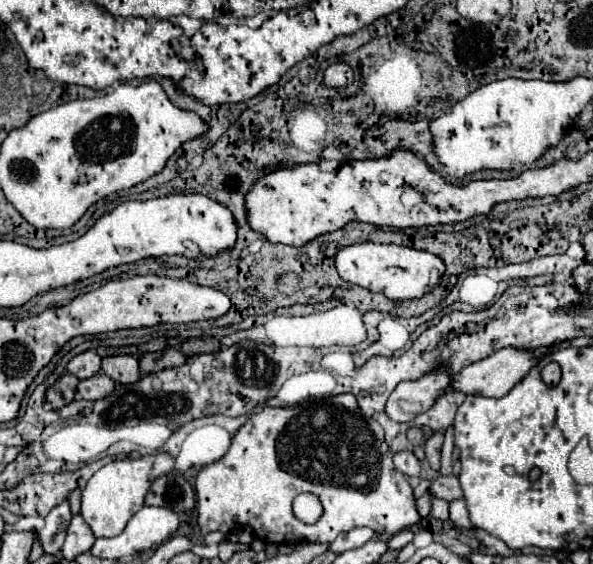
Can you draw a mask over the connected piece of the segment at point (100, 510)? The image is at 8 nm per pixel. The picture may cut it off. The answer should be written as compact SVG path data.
M167 452L141 456L137 460L113 460L105 464L101 470L97 470L87 486L83 488L83 500L81 500L81 516L89 524L95 538L111 538L123 532L129 518L143 508L143 498L147 494L147 480L153 480L157 476L169 474L175 468L175 458Z

